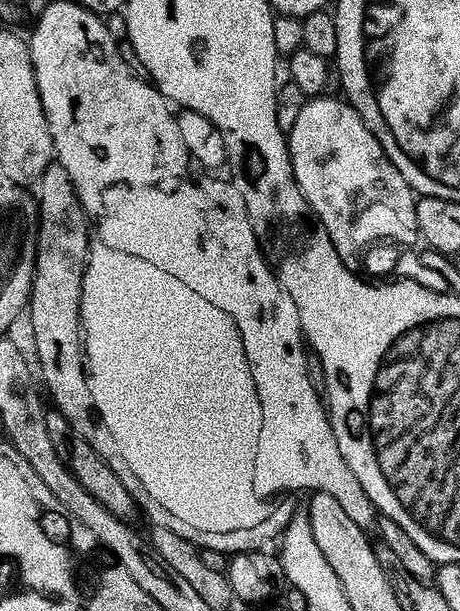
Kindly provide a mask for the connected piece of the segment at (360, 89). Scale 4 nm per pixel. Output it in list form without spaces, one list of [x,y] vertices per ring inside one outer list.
[[[345,22],[345,26],[335,26],[335,32],[338,33],[338,48],[335,55],[335,74],[345,74],[345,84],[341,87],[344,97],[347,99],[350,106],[355,108],[357,114],[364,114],[362,118],[363,124],[367,124],[367,128],[372,132],[377,132],[375,140],[381,138],[381,142],[385,143],[385,149],[389,150],[389,159],[391,164],[397,162],[395,168],[399,168],[399,172],[403,176],[403,180],[407,180],[409,187],[413,189],[418,195],[425,195],[427,197],[441,198],[443,190],[439,188],[439,184],[435,184],[437,178],[433,178],[425,166],[423,166],[423,158],[421,152],[411,152],[407,150],[407,146],[403,144],[403,136],[399,136],[399,140],[393,140],[393,132],[387,130],[387,126],[383,126],[381,122],[381,114],[375,108],[373,96],[369,92],[369,84],[367,84],[367,76],[365,76],[365,66],[363,66],[363,56],[361,56],[361,26],[357,26],[357,22]]]

